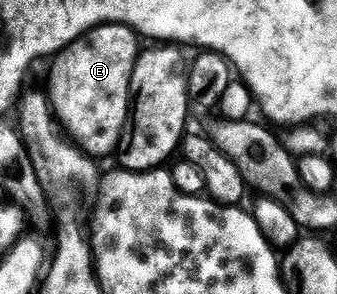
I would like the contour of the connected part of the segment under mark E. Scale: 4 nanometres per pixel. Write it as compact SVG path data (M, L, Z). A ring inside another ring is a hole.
M108 22L105 26L97 26L90 30L82 38L77 38L74 43L62 51L58 62L58 91L52 95L56 114L67 126L74 126L78 133L77 141L91 155L106 154L122 138L122 129L132 118L132 92L130 96L130 85L135 85L134 70L138 67L138 38L140 34L134 26L125 22Z

